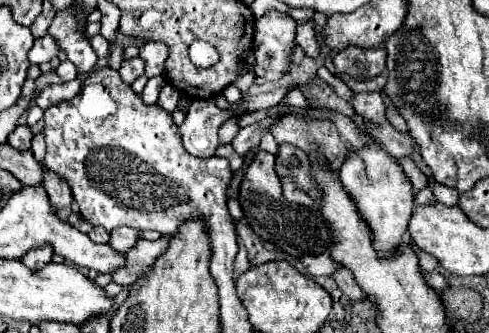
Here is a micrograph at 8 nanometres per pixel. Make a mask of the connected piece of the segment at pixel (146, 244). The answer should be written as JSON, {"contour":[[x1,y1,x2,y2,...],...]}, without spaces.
{"contour":[[164,235,158,241,138,241,138,245,126,253,126,267,114,273,114,281,120,285,132,285,134,281,138,281,138,277,146,275,146,269,154,265,156,257,160,257,166,251,168,241,170,235]]}

